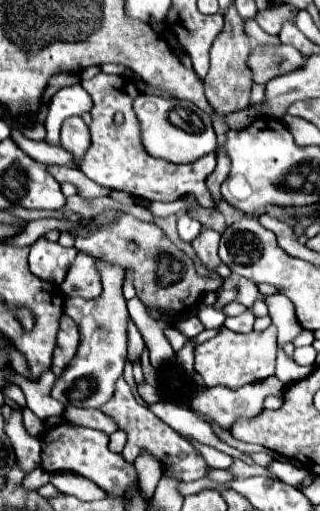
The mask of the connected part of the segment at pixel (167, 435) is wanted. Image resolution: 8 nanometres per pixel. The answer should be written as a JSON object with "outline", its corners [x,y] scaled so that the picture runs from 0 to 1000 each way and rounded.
{"outline":[[[378,736],[372,748],[359,751],[359,771],[341,787],[328,787],[316,798],[309,798],[322,810],[334,810],[341,818],[359,822],[366,838],[397,845],[397,865],[391,865],[391,877],[384,877],[384,900],[416,908],[422,896],[441,888],[441,885],[466,885],[484,900],[497,900],[497,908],[509,912],[509,924],[534,935],[553,935],[553,939],[572,939],[572,943],[597,943],[597,939],[622,939],[622,935],[641,935],[647,924],[653,924],[653,908],[634,908],[634,896],[628,888],[572,857],[559,857],[553,845],[541,845],[516,826],[503,826],[466,798],[447,798],[422,775],[416,775],[416,763],[403,759],[403,751],[391,748],[391,740]]]}

